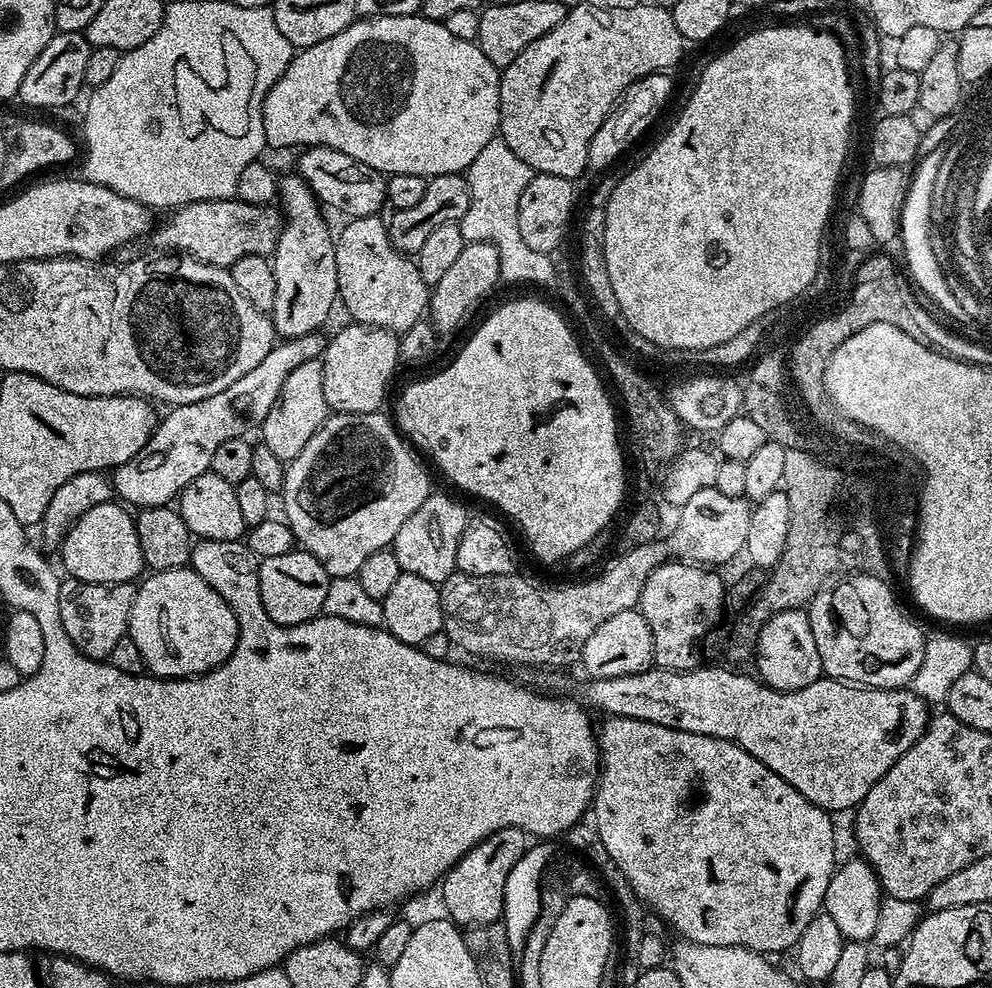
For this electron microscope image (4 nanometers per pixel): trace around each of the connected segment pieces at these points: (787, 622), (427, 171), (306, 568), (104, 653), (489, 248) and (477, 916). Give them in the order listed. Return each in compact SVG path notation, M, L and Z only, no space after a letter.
M803 607L784 609L769 617L755 639L755 650L759 679L769 688L782 692L796 691L821 679L818 642L814 642L814 630L810 630L808 614Z
M419 14L415 16L390 17L379 15L375 18L360 18L353 22L349 28L342 30L342 34L334 34L334 38L326 38L326 42L318 42L318 46L299 49L299 51L293 55L290 66L286 66L286 70L276 79L274 86L269 90L264 99L264 107L262 109L264 113L264 138L271 147L273 144L276 148L292 148L295 144L309 148L333 148L385 174L418 174L425 178L431 178L441 176L442 174L450 174L451 172L463 173L472 165L474 158L478 158L479 152L482 151L482 146L486 146L486 142L497 139L498 129L500 127L500 73L501 69L495 68L490 62L490 58L486 58L486 54L482 54L479 44L467 40L466 38L454 38L454 34L450 34L450 30L446 30L446 26L439 20L427 20L425 16Z
M293 550L290 554L278 554L275 558L260 560L258 575L260 601L266 614L274 622L302 626L307 620L317 619L323 613L330 577L322 562L318 562L318 558L314 558L309 552Z
M71 578L65 579L60 586L60 617L62 618L62 626L64 627L64 635L70 638L70 642L84 656L90 657L91 660L107 661L110 650L114 650L114 645L117 644L118 638L122 638L128 630L128 615L134 606L134 598L136 597L137 585L129 582L126 584L91 584L90 582L82 582Z
M465 243L464 249L458 258L451 263L450 270L447 270L446 274L444 274L442 278L439 278L436 284L431 285L426 307L426 316L433 329L435 329L437 333L454 331L455 328L467 318L468 311L500 281L500 263L498 262L498 250L495 246L486 243Z
M503 828L475 844L448 871L439 889L444 908L448 911L445 912L447 919L464 930L477 928L480 924L497 923L503 914L506 878L529 845L529 837L521 828Z

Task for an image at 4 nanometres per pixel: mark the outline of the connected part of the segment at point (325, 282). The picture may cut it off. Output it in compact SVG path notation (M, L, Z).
M324 219L320 224L322 234L310 234L310 228L294 226L298 232L294 238L298 238L298 244L284 244L282 241L276 241L274 249L274 271L276 273L276 290L270 301L271 307L276 307L274 311L274 323L277 333L281 337L291 338L294 336L306 336L320 330L320 327L328 320L328 315L332 312L332 307L338 304L338 278L336 277L336 246L333 237L330 235L330 224Z

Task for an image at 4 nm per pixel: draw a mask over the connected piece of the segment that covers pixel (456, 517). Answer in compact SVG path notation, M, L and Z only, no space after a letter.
M436 495L427 496L422 506L418 506L414 514L410 514L406 522L402 522L390 547L394 558L398 558L401 572L418 574L418 578L426 578L426 582L439 586L456 571L458 538L470 516L469 513L464 513L464 508L458 501L451 500L448 496Z

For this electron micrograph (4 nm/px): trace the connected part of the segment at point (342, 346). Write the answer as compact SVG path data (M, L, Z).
M355 322L349 325L349 328L341 330L340 337L333 344L331 341L322 353L324 389L333 413L353 412L353 417L359 418L385 407L388 383L396 372L398 340L393 333L384 332L380 328L370 328Z

